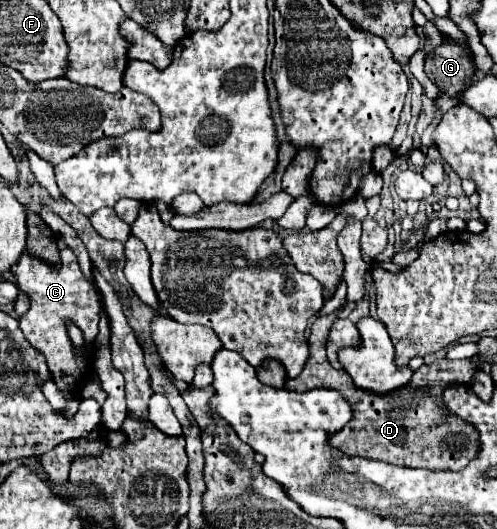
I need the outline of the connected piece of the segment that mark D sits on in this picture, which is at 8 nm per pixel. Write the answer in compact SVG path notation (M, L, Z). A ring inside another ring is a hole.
M338 312L314 320L308 336L310 358L302 374L298 374L298 378L288 380L284 386L288 392L298 392L298 394L316 388L336 390L346 400L350 400L354 418L338 434L330 436L330 446L334 446L346 456L362 456L406 468L426 468L434 472L464 470L480 450L478 430L474 430L470 424L462 420L442 418L442 392L446 392L446 386L456 386L456 384L468 386L474 374L480 370L480 366L474 364L472 360L436 360L430 366L426 364L420 366L414 372L412 380L406 386L402 386L402 390L394 390L390 394L374 394L370 390L358 390L352 384L352 378L344 370L334 370L326 358L324 344L328 338L330 324L336 316Z

